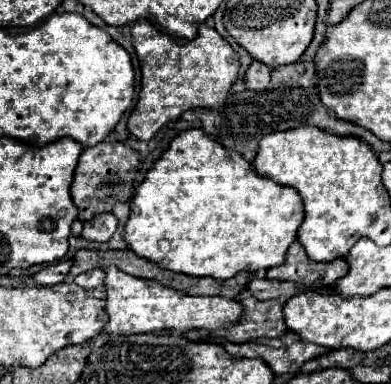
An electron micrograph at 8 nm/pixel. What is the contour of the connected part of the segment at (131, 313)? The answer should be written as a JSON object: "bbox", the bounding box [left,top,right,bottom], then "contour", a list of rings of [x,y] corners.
{"bbox":[105,267,241,336],"contour":[[[107,267],[105,269],[105,289],[107,289],[107,305],[105,311],[109,315],[109,323],[105,325],[105,333],[109,336],[133,335],[153,333],[161,329],[175,329],[177,333],[187,333],[191,329],[229,329],[229,325],[237,323],[237,317],[241,317],[241,303],[235,299],[225,297],[189,297],[185,293],[177,293],[177,289],[169,289],[165,285],[157,285],[157,281],[151,279],[139,279],[127,273],[121,273],[121,269]]]}

